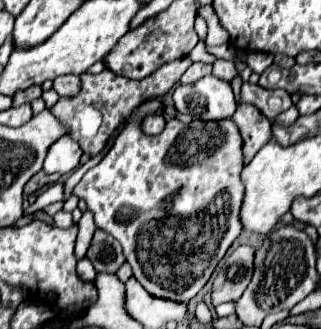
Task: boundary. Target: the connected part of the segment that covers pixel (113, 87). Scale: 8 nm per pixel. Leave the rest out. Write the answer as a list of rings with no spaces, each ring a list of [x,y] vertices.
[[[182,57],[178,61],[166,63],[162,69],[154,71],[152,75],[148,75],[146,79],[140,79],[140,81],[132,81],[122,75],[114,75],[114,71],[110,71],[110,69],[96,73],[96,75],[82,73],[80,75],[80,83],[82,83],[80,93],[74,97],[68,97],[68,99],[58,99],[58,103],[54,107],[50,107],[50,111],[62,123],[62,127],[66,127],[66,131],[68,131],[66,135],[76,139],[86,155],[96,157],[104,149],[112,131],[120,125],[122,119],[126,119],[130,115],[130,111],[134,111],[134,107],[138,107],[146,99],[166,95],[180,81],[182,73],[190,65],[192,65],[192,61],[188,57]]]

